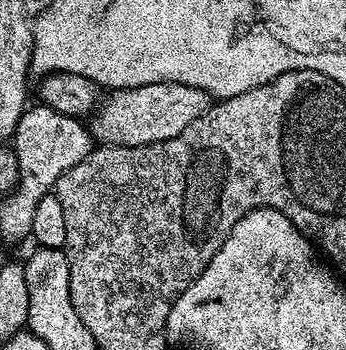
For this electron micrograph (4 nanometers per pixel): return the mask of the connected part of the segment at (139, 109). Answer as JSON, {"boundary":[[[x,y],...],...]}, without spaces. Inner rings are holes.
{"boundary":[[[155,82],[138,88],[118,88],[110,91],[109,96],[98,103],[92,113],[91,135],[94,141],[102,145],[114,144],[115,146],[147,146],[155,142],[163,142],[167,138],[175,138],[175,134],[183,134],[195,118],[199,118],[209,109],[211,97],[209,93],[199,90],[195,86],[183,86],[179,82]]]}

